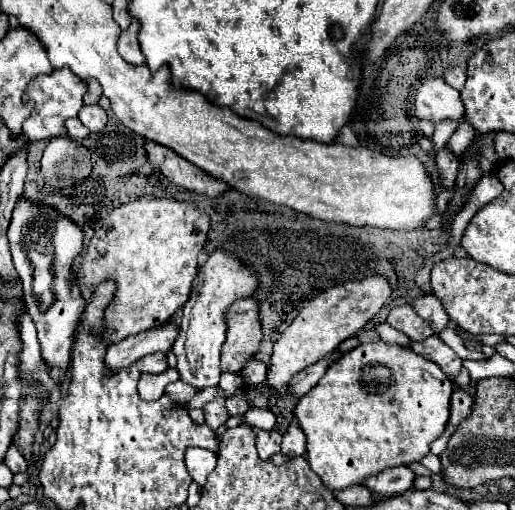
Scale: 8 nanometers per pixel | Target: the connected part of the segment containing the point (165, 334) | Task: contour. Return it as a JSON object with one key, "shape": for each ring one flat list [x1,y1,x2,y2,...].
{"shape":[[167,322,159,328,151,328,147,332,125,338,123,342,111,344,107,348,105,364,109,364,109,368,113,368,113,370,121,370,147,354,169,352,177,334,179,334,179,324]]}

